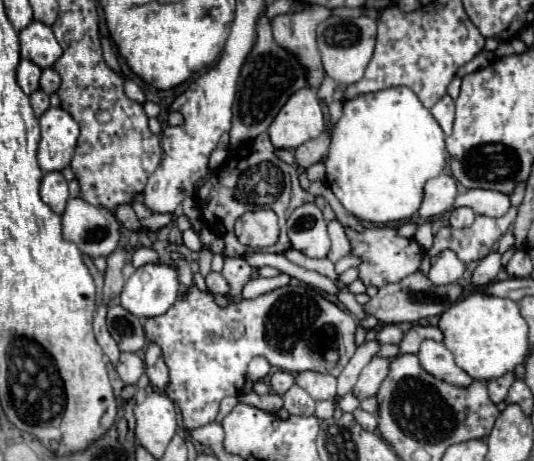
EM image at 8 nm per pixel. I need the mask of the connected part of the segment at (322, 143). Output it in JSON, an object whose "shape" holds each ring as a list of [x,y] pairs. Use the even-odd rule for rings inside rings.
{"shape":[[[328,124],[326,130],[324,130],[318,138],[308,140],[306,144],[302,144],[302,146],[298,146],[298,148],[294,150],[296,164],[298,164],[300,168],[308,168],[308,166],[312,166],[312,164],[316,164],[316,162],[322,160],[322,156],[324,156],[326,150],[328,150],[328,144],[330,144],[330,126],[332,126],[332,124]]]}

